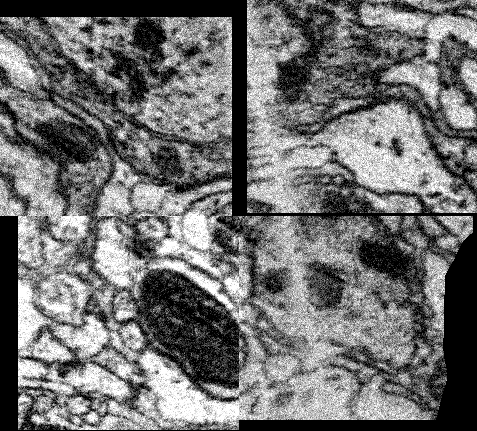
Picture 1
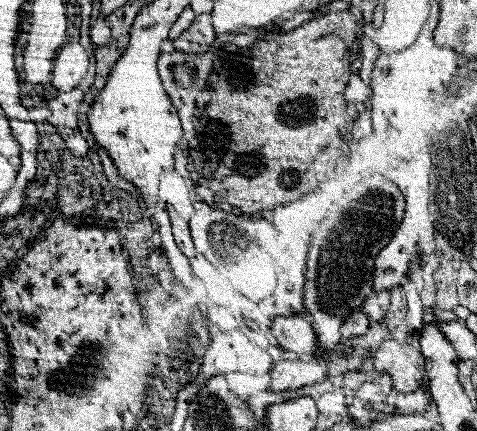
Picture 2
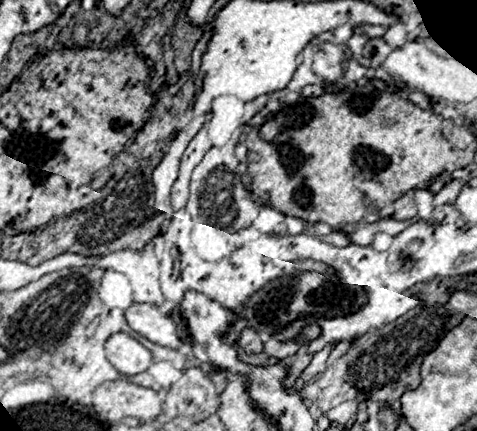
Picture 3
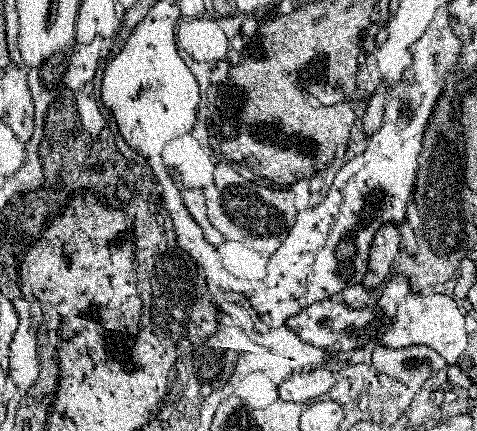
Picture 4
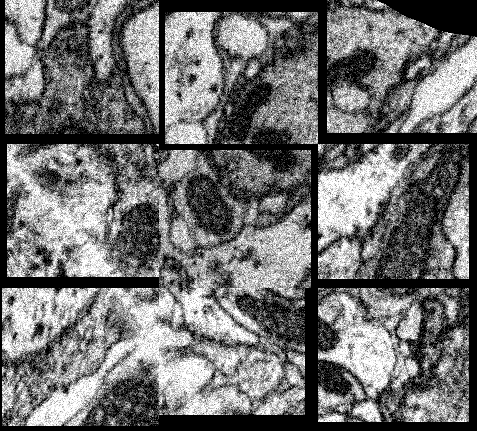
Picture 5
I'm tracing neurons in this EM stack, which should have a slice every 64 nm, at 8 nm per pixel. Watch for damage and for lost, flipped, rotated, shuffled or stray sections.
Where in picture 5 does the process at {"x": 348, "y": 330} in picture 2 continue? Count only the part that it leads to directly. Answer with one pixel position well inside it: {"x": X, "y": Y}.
{"x": 281, "y": 288}

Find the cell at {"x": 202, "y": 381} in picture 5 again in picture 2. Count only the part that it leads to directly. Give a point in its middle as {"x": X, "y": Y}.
{"x": 296, "y": 419}

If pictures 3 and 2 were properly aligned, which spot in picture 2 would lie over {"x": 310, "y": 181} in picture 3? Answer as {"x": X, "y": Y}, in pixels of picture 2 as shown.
{"x": 286, "y": 165}

